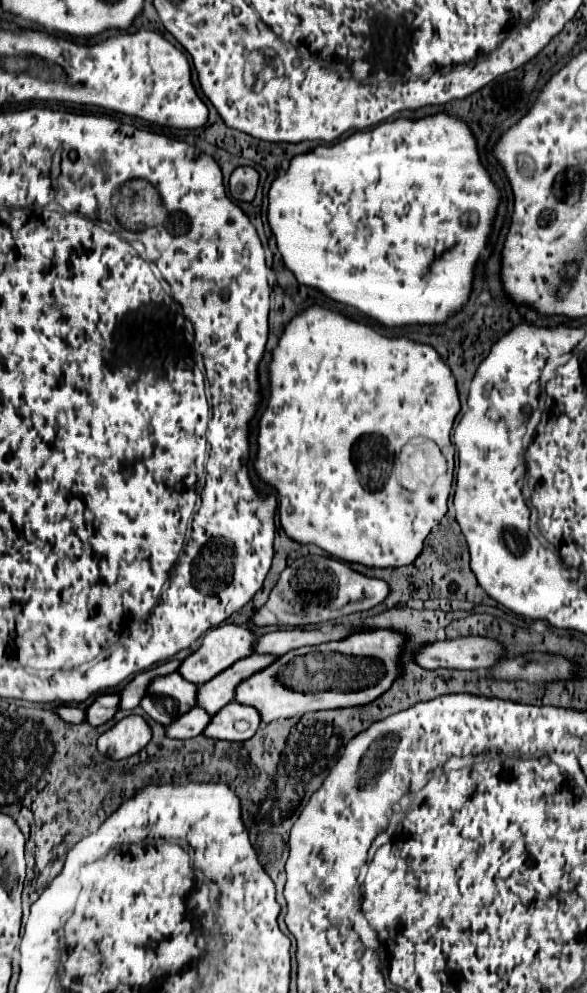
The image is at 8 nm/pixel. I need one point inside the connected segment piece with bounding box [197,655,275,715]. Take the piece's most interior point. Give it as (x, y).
(211, 696)

